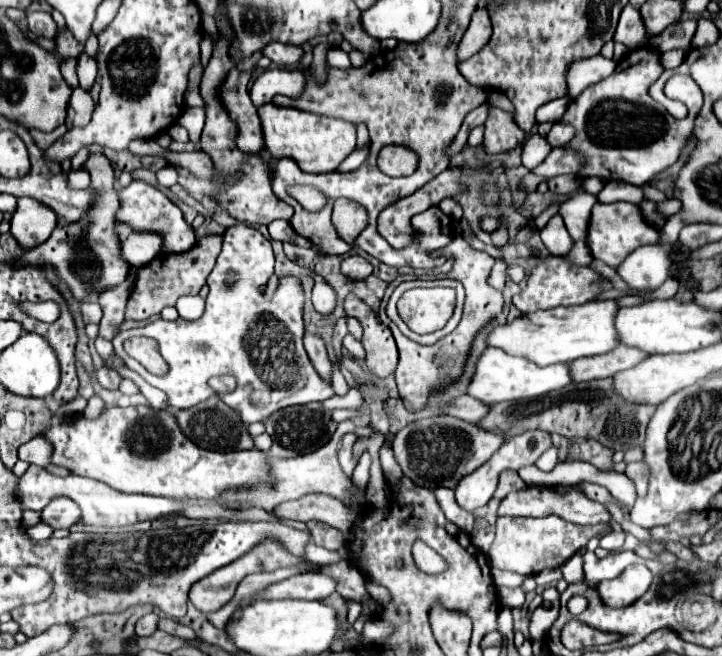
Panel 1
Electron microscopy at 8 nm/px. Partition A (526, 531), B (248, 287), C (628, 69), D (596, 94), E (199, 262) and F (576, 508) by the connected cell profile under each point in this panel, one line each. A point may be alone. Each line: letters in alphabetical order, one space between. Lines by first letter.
A
B
C D
E
F

